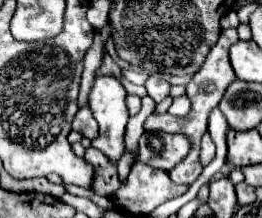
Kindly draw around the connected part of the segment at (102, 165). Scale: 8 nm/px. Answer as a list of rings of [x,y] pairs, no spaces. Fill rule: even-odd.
[[[90,146],[86,150],[86,162],[90,162],[96,170],[96,178],[94,178],[94,192],[96,194],[102,194],[102,196],[108,196],[112,194],[114,188],[118,188],[118,172],[116,172],[116,164],[114,162],[108,162],[108,156],[104,156],[100,150],[96,150],[94,146]],[[94,156],[98,158],[94,158]]]

